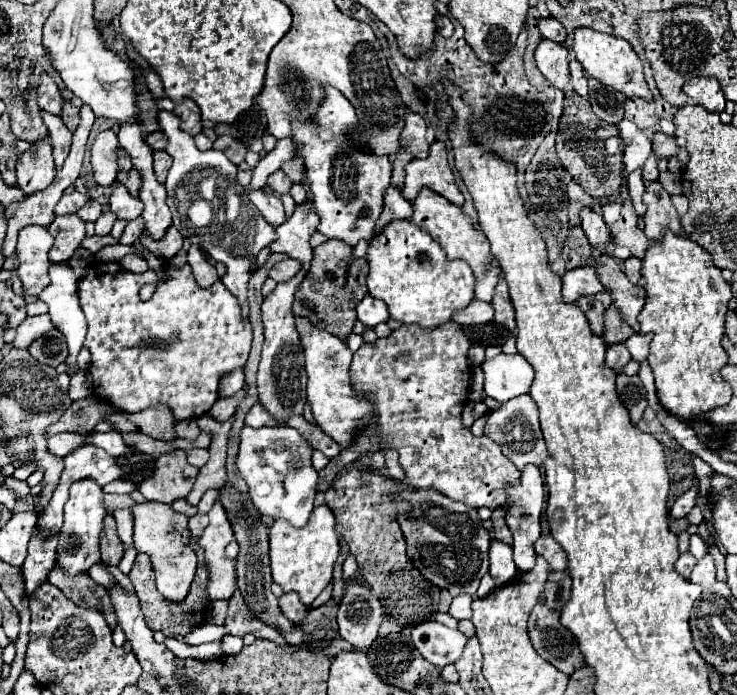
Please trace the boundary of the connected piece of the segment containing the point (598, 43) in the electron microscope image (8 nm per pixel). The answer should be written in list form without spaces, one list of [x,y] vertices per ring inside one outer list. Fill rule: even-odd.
[[[578,29],[574,31],[574,43],[572,49],[576,53],[576,59],[582,63],[582,67],[586,69],[586,73],[594,79],[598,79],[604,85],[614,87],[616,91],[624,93],[624,95],[636,95],[642,99],[652,99],[652,93],[644,81],[644,73],[642,73],[642,63],[638,59],[638,55],[634,53],[634,49],[630,47],[628,41],[594,31],[594,29]]]

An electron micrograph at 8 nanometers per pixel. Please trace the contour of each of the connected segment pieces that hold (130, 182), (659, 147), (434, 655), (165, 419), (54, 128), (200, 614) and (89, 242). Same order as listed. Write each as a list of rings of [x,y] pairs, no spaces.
[[[130,169],[130,171],[126,171],[126,173],[124,173],[124,171],[120,171],[120,173],[118,173],[118,181],[126,185],[126,189],[130,191],[130,195],[138,197],[138,191],[140,191],[140,181],[142,181],[142,177],[140,177],[138,169]]]
[[[654,133],[652,137],[652,151],[656,153],[656,157],[674,157],[678,153],[678,145],[676,145],[676,139],[670,137],[670,135],[664,135],[664,133]]]
[[[424,621],[412,629],[412,641],[426,661],[442,669],[462,657],[468,637],[438,621]]]
[[[154,405],[138,413],[122,413],[128,421],[132,421],[142,433],[160,439],[170,441],[174,439],[174,417],[166,405]]]
[[[42,111],[42,119],[48,127],[48,137],[52,143],[52,151],[54,151],[54,161],[56,167],[62,167],[68,151],[70,151],[70,143],[72,143],[72,131],[62,123],[60,117],[50,115],[48,111]]]
[[[138,553],[136,561],[134,561],[134,567],[130,571],[130,581],[140,597],[140,605],[142,605],[142,613],[144,613],[144,619],[148,623],[148,627],[152,631],[162,631],[166,637],[186,637],[190,635],[196,627],[204,625],[206,619],[208,619],[208,609],[210,609],[210,597],[208,597],[208,591],[206,591],[206,583],[208,583],[208,569],[206,569],[206,563],[200,563],[198,569],[196,569],[196,577],[194,577],[194,583],[190,587],[190,593],[188,597],[182,601],[182,603],[170,603],[168,599],[162,599],[158,595],[158,589],[154,585],[154,571],[152,571],[152,565],[150,565],[150,559],[144,555],[144,553]]]
[[[94,235],[94,237],[84,237],[82,247],[88,249],[88,251],[92,251],[92,253],[96,253],[96,251],[100,251],[104,245],[112,245],[112,243],[116,243],[112,235],[104,235],[104,237]]]

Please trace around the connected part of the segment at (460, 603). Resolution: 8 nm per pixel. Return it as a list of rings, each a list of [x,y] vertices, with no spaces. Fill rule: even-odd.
[[[460,593],[460,595],[454,597],[454,601],[452,601],[448,613],[450,613],[452,617],[456,617],[456,619],[470,619],[470,615],[472,615],[470,603],[472,603],[472,597]]]

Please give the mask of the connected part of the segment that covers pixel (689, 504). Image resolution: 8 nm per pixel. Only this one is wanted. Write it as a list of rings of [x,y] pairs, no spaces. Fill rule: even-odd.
[[[688,489],[686,493],[682,493],[682,495],[674,501],[674,505],[672,505],[672,509],[670,509],[670,517],[674,517],[674,519],[686,517],[686,513],[694,507],[696,493],[698,493],[696,489]]]

